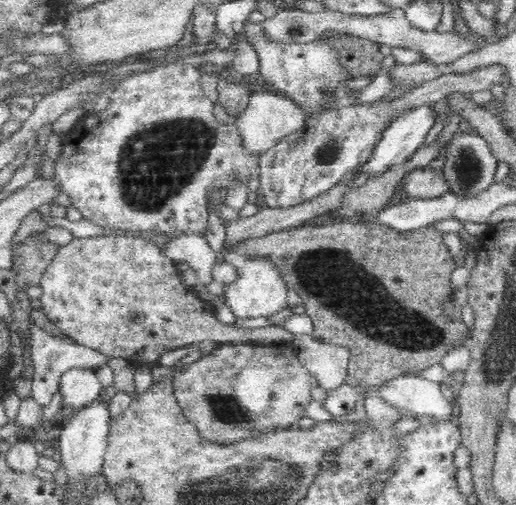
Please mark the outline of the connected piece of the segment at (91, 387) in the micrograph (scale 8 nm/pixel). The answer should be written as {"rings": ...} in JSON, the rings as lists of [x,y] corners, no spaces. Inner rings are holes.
{"rings":[[[72,369],[60,381],[61,411],[70,408],[77,412],[100,397],[103,387],[93,369]]]}

